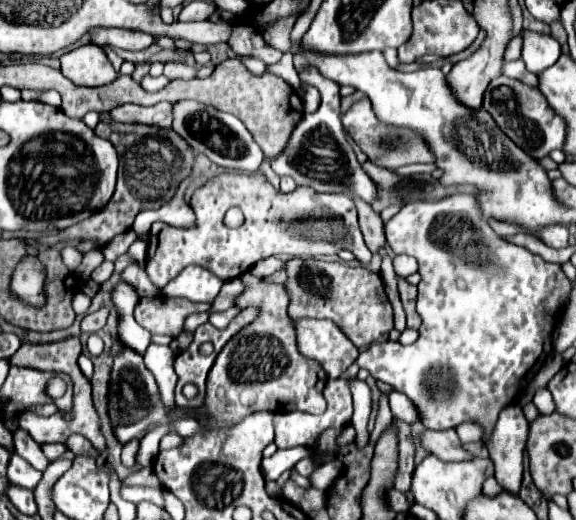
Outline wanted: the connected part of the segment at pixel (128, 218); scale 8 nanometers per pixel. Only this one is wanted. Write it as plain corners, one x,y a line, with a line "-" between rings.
100,114
100,122
94,132
100,138
110,140
118,150
120,168
118,168
116,192
102,210
96,210
92,214
92,218
86,218
78,222
76,226
64,228
54,236
44,238
48,246
60,240
70,240
70,238
92,240
98,246
106,246
114,236
132,228
134,216
140,210
162,206
168,198
172,198
172,194
176,192
176,186
192,172
192,166
194,166
192,148
180,136
176,136
176,132
170,128
128,126
128,124
114,122
108,114

